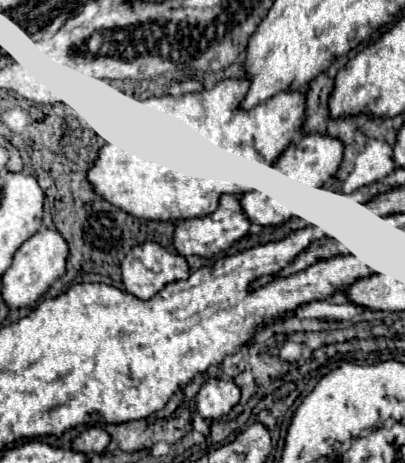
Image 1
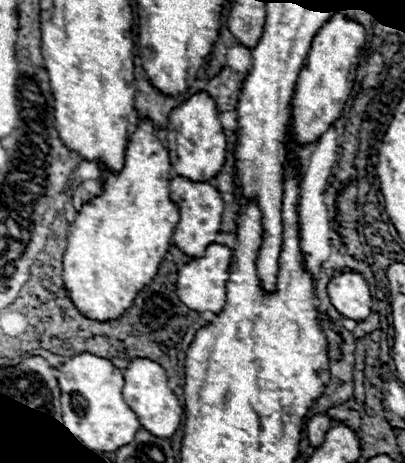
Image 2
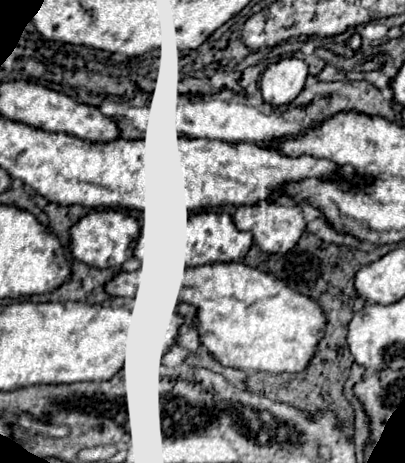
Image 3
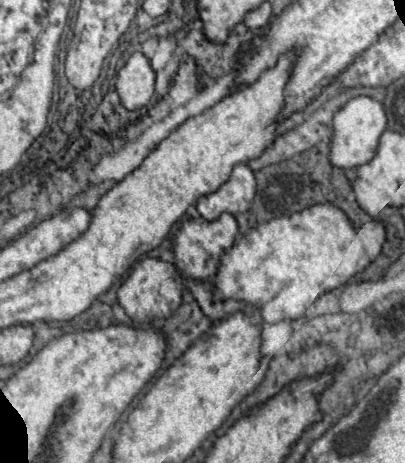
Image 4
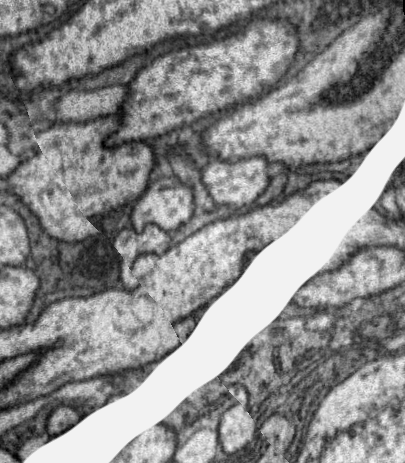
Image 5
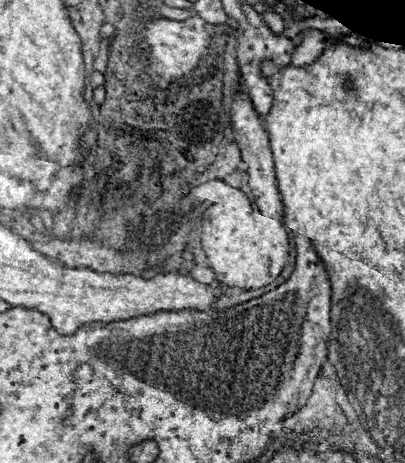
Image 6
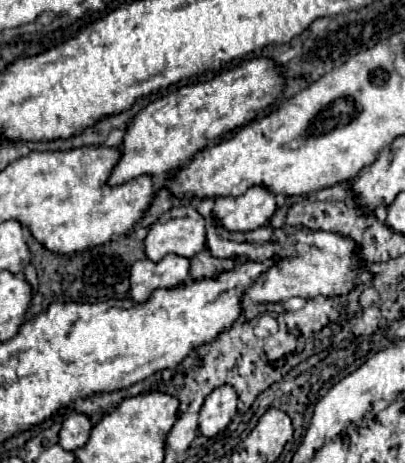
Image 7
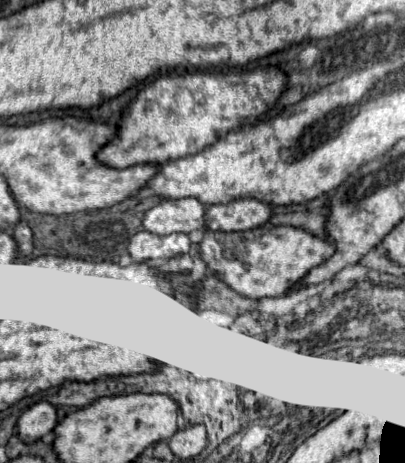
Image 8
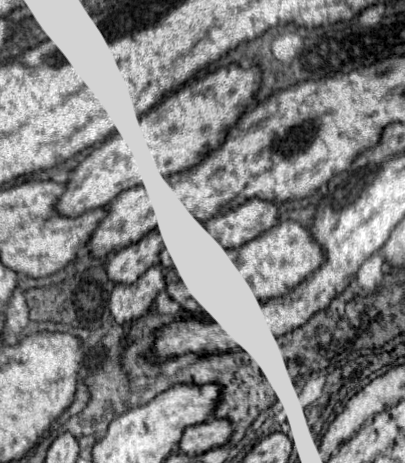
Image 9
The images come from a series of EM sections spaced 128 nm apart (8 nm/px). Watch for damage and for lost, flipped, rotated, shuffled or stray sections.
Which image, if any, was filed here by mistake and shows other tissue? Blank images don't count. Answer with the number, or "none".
6

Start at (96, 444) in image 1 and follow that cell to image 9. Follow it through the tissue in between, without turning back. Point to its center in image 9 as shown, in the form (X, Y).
(61, 457)

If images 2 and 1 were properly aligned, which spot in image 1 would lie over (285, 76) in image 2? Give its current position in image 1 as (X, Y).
(392, 214)

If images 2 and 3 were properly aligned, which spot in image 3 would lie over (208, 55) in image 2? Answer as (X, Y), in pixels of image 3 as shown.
(13, 228)

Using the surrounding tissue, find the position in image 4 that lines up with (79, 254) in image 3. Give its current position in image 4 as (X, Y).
(138, 330)

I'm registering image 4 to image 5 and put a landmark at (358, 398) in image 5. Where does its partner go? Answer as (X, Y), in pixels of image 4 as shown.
(7, 121)

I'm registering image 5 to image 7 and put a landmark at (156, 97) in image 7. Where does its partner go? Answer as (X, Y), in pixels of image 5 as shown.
(132, 72)

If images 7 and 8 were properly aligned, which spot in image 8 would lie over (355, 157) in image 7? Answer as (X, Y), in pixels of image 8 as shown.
(363, 161)

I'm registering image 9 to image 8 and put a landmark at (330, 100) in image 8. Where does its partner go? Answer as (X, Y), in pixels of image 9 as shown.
(325, 90)

